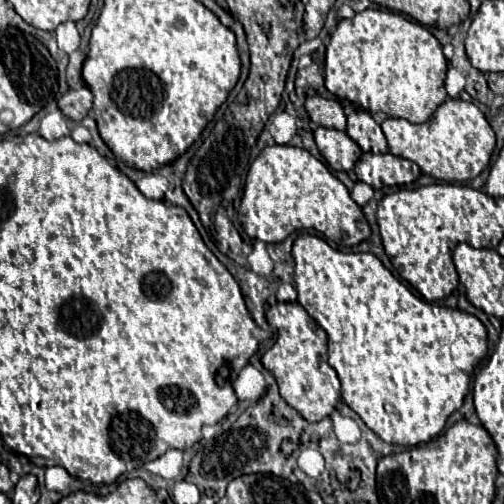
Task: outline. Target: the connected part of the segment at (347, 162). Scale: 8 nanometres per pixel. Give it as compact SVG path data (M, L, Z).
M317 127L313 135L315 135L315 143L317 143L319 151L323 153L325 161L335 171L351 171L357 157L361 157L361 153L363 153L359 149L359 145L345 131Z

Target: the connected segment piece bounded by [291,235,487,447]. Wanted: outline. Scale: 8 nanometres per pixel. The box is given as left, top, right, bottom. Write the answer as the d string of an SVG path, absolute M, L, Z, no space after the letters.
M301 235L301 237L295 239L291 255L293 255L293 261L295 261L295 277L293 279L295 279L295 289L299 293L299 303L325 329L325 333L329 337L329 365L339 375L343 401L365 421L365 425L373 433L377 433L387 443L411 447L411 445L419 445L419 443L425 443L425 441L437 437L445 429L447 417L463 405L463 399L469 392L471 375L473 375L477 363L487 353L487 329L485 329L485 325L477 317L473 317L473 315L469 315L465 311L427 302L425 299L417 297L373 253L344 253L329 247L327 241L317 237L317 235Z

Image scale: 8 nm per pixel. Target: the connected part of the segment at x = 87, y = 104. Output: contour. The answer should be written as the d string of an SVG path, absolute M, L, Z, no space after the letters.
M87 87L81 89L71 89L59 99L59 109L65 113L65 117L73 121L81 121L89 115L93 107L93 93Z

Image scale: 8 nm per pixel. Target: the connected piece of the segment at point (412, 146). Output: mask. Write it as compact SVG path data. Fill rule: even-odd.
M447 99L425 123L409 123L407 119L387 119L381 123L389 143L389 151L419 165L419 169L439 181L465 183L475 179L491 161L495 149L495 133L485 115L467 101Z

